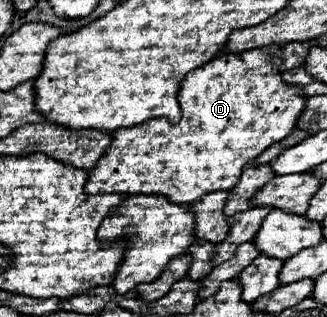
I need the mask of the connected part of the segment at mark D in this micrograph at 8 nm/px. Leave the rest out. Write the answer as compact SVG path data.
M263 47L263 49L251 49L251 51L243 51L243 55L217 55L215 59L211 59L207 65L191 71L185 75L181 89L179 89L179 107L181 107L181 121L177 125L171 125L169 119L151 119L139 127L131 127L131 129L117 129L111 133L111 145L107 147L107 151L101 155L101 159L95 163L95 167L89 171L89 181L85 183L85 193L87 195L97 195L97 193L119 193L119 195L165 195L171 203L177 205L189 205L197 199L201 199L207 193L213 191L231 191L231 187L235 187L235 183L239 181L239 175L243 171L243 167L253 161L255 157L259 157L269 145L285 139L293 127L297 125L297 119L305 107L305 99L297 95L295 87L287 87L281 79L279 79L279 67L281 63L281 47Z

